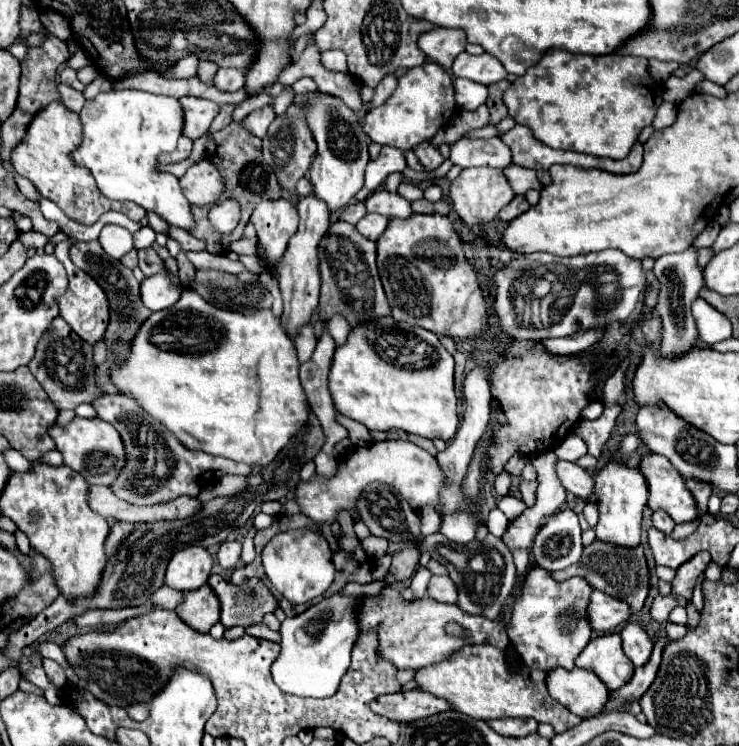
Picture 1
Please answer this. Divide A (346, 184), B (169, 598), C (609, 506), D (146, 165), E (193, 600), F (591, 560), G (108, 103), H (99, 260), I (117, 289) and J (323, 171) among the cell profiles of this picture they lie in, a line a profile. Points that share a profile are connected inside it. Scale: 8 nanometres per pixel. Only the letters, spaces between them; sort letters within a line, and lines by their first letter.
A J
B
C
D G
E
F
H I

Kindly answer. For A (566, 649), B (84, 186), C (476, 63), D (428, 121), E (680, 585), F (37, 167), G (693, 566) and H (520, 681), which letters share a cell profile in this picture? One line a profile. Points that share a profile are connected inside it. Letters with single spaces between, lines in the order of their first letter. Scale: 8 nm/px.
A
B F
C
D
E G
H

